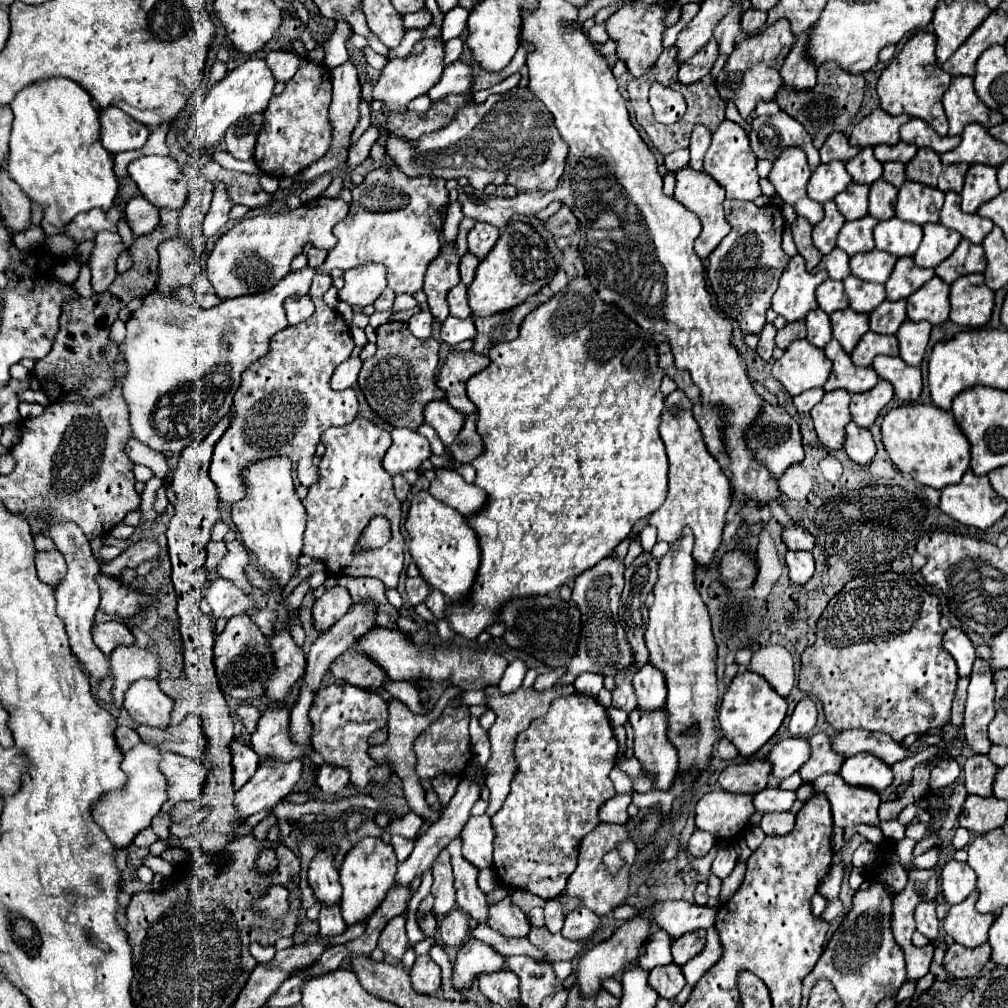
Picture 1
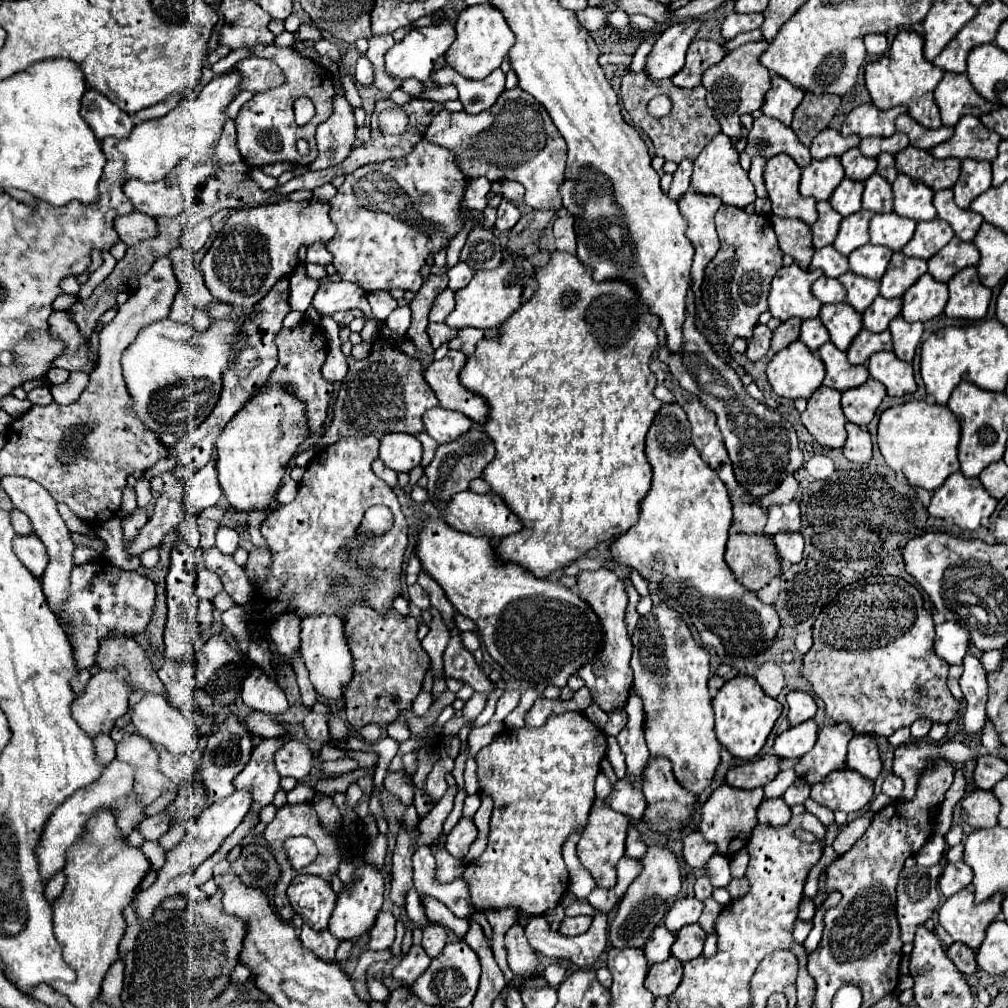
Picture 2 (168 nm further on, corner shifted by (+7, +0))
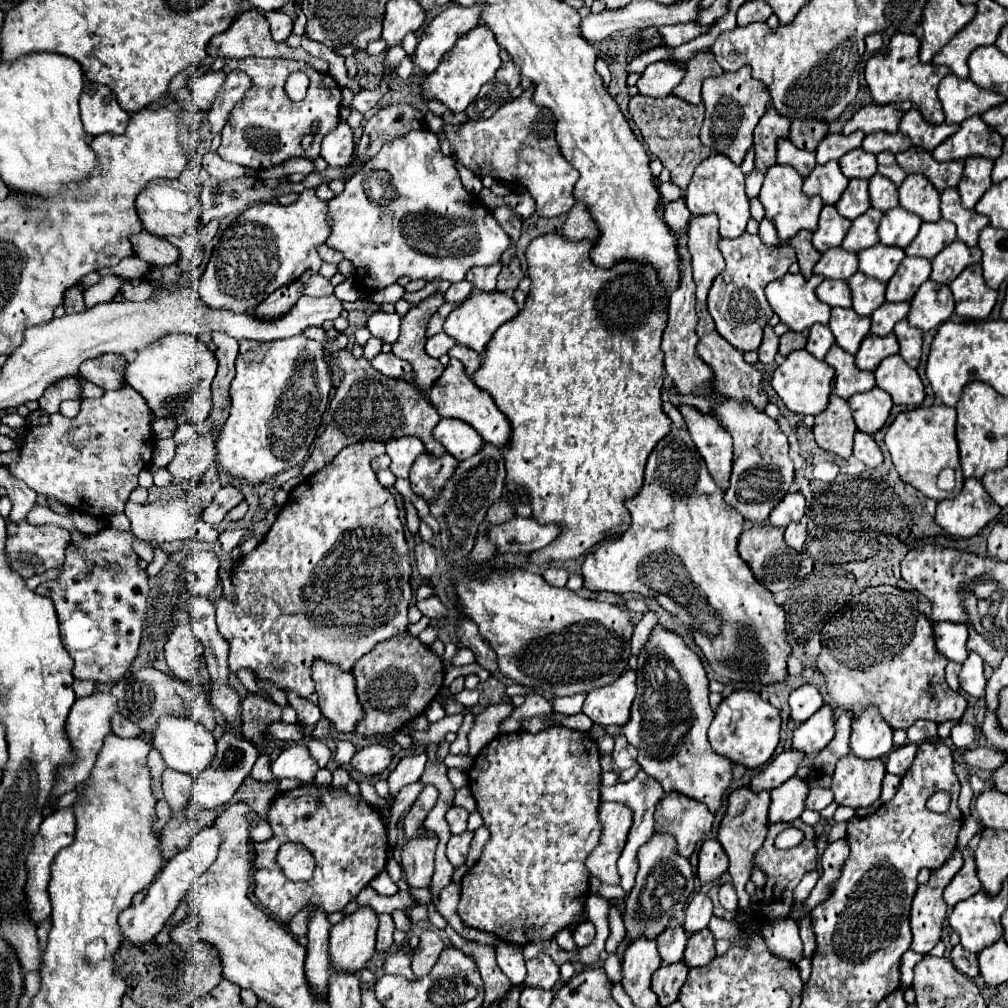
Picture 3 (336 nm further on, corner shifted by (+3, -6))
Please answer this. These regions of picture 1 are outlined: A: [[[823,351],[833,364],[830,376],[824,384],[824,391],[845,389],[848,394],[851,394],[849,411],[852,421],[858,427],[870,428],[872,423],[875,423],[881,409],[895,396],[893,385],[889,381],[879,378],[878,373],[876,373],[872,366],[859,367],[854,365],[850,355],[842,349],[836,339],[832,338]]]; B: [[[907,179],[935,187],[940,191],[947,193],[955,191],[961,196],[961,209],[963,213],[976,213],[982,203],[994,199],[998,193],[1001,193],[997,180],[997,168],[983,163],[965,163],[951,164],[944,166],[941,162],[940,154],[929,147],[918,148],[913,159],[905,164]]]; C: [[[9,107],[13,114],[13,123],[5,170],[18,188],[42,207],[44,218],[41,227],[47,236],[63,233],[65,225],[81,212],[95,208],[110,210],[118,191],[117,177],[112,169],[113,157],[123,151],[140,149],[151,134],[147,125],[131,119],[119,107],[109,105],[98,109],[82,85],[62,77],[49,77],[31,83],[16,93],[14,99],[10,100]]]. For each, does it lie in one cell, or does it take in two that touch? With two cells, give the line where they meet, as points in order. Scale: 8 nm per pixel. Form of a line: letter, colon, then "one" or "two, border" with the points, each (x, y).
A: two, border (879, 378), (872, 388), (851, 394)
B: two, border (970, 164), (965, 172), (960, 193)
C: two, border (98, 109), (100, 123), (99, 138), (101, 144), (113, 156)

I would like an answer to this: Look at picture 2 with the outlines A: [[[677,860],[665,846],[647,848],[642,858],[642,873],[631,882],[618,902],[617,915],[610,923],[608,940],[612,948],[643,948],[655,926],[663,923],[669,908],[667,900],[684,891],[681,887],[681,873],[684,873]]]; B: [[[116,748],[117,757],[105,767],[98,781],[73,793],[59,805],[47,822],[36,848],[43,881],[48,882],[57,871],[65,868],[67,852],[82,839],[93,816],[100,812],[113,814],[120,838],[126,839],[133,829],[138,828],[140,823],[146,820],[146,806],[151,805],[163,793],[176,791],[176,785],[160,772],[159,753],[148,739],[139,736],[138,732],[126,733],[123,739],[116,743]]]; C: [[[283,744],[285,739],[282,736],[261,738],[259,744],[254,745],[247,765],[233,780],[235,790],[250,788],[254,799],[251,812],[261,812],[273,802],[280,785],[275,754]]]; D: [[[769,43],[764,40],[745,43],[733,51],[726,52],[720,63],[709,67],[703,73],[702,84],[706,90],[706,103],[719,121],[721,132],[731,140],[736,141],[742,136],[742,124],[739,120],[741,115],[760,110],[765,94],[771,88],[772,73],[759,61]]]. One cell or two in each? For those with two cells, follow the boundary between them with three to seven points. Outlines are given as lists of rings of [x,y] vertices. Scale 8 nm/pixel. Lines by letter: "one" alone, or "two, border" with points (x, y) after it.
A: one
B: two, border (115, 758), (126, 761), (133, 769), (133, 790), (135, 795), (146, 805)
C: one
D: one

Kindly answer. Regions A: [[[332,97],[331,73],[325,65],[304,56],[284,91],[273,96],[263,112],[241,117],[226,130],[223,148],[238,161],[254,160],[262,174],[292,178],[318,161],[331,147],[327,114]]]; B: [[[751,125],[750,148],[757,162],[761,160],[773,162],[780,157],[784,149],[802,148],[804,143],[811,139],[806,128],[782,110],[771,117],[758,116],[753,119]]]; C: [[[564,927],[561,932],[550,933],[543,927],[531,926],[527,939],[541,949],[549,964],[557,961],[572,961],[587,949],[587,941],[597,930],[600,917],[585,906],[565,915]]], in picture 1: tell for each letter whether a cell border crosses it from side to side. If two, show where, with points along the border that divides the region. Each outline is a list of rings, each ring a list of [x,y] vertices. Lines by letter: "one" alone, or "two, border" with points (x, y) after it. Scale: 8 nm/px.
A: two, border (263, 112), (262, 125), (254, 142), (253, 159)
B: one
C: two, border (561, 932), (567, 939), (584, 939), (586, 941)

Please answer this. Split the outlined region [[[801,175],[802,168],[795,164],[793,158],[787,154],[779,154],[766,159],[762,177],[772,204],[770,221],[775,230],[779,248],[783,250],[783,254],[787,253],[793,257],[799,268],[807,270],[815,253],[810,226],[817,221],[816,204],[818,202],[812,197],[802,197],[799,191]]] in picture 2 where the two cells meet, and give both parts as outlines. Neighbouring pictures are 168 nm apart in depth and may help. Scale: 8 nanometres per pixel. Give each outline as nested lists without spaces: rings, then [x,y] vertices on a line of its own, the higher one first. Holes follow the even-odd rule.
[[[787,154],[766,159],[763,180],[772,208],[770,216],[797,218],[813,225],[818,218],[816,199],[802,197],[799,191],[802,168]]]
[[[770,216],[779,248],[790,255],[799,268],[807,270],[815,253],[811,227],[797,218]]]

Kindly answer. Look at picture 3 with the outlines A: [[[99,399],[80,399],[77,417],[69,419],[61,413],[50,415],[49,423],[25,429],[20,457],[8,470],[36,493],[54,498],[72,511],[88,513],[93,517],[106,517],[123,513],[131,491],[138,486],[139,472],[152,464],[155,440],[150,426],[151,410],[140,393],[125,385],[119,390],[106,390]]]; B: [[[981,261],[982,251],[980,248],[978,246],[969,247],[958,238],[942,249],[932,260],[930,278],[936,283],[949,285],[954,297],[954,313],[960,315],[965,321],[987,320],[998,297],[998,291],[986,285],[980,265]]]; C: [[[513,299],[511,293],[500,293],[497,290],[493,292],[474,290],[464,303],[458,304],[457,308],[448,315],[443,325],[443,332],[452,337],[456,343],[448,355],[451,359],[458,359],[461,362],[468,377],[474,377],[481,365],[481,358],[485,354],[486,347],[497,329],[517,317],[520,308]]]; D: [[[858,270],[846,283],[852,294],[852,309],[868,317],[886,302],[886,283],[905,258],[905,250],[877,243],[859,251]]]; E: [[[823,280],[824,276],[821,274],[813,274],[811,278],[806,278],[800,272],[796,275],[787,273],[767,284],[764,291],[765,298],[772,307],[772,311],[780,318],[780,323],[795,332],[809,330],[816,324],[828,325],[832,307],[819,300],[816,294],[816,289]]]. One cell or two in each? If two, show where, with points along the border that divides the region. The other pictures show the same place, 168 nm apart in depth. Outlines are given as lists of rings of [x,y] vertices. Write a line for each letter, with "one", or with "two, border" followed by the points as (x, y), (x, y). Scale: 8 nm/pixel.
A: one
B: two, border (979, 263), (969, 264), (949, 285)
C: two, border (456, 344), (468, 346), (480, 358)
D: two, border (857, 270), (869, 276), (874, 276), (885, 284)
E: one

